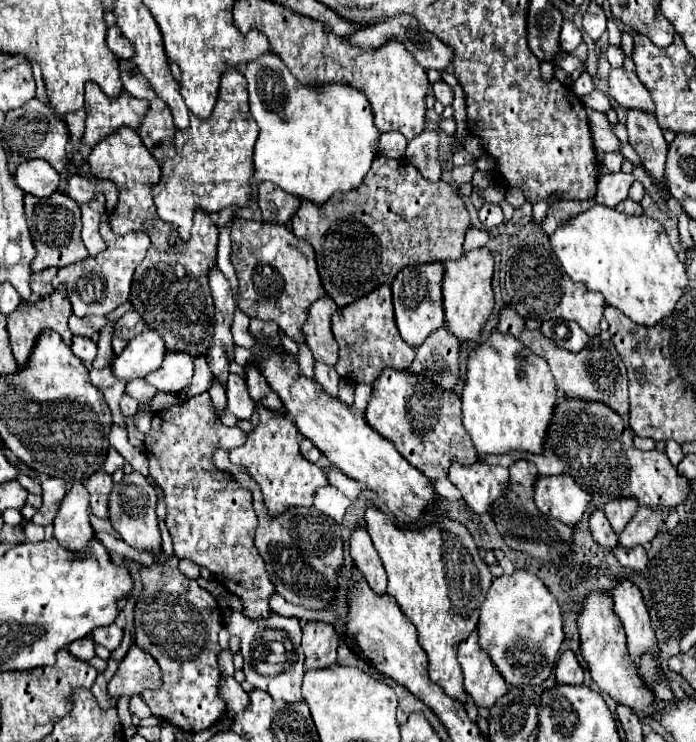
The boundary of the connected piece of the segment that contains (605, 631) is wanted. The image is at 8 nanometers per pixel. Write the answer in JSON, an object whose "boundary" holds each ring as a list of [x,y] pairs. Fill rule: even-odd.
{"boundary":[[[592,592],[586,598],[584,610],[578,618],[578,632],[580,632],[580,648],[582,648],[582,658],[586,660],[592,680],[596,682],[596,686],[606,692],[608,696],[612,696],[612,700],[616,704],[628,706],[638,718],[654,718],[654,714],[658,714],[656,708],[656,700],[652,698],[652,692],[646,690],[644,682],[640,680],[634,662],[628,656],[628,648],[626,648],[626,634],[622,628],[620,618],[614,614],[612,610],[612,598],[600,592]]]}

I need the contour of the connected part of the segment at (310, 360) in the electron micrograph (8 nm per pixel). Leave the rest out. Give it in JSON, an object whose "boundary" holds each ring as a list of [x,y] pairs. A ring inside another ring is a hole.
{"boundary":[[[302,344],[298,348],[300,348],[300,356],[298,356],[300,372],[302,372],[302,376],[314,380],[314,356],[312,356],[312,352],[310,352],[310,348],[306,344]]]}

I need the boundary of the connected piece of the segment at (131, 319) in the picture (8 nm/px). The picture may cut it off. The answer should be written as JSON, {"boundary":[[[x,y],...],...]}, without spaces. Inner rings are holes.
{"boundary":[[[126,312],[116,324],[114,324],[114,330],[112,330],[112,348],[114,348],[114,354],[118,356],[122,352],[122,348],[134,338],[138,336],[142,330],[144,330],[144,320],[140,318],[140,314],[136,312]]]}

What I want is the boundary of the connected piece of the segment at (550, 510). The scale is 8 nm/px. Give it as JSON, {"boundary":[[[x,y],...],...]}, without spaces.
{"boundary":[[[540,476],[536,482],[536,506],[550,518],[556,518],[568,526],[582,520],[592,496],[584,492],[572,476]]]}

